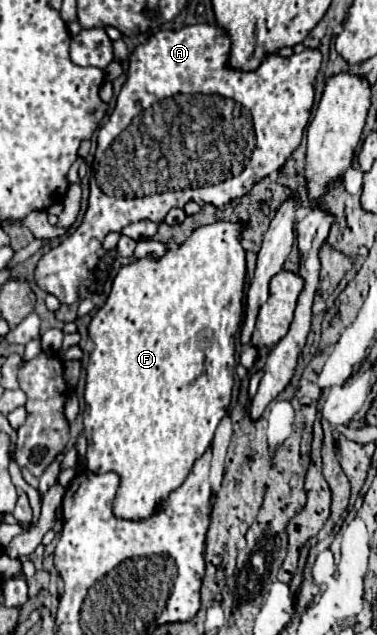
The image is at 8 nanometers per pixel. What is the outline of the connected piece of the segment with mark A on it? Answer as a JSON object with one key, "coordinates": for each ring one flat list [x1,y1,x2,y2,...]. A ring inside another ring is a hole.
{"coordinates":[[203,23,203,25,189,25,179,31,159,31,153,37,149,37,147,43,139,45,133,51,129,61,127,81,117,97,117,105,109,121,99,129,97,135,97,153,93,161,89,207,83,215,83,221,57,247,43,253,43,257,35,265,35,283,45,293,55,295,61,303,67,305,77,303,79,283,85,277,89,277,89,273,97,267,99,263,97,251,101,249,107,233,121,231,123,227,141,219,163,221,169,209,185,207,185,203,189,203,191,199,201,205,209,203,215,207,239,199,245,193,249,193,257,181,281,169,283,163,291,157,291,153,299,147,303,129,309,123,315,101,313,83,321,67,321,53,317,49,305,49,301,51,301,55,291,55,289,59,283,59,281,55,273,53,265,57,265,61,257,71,245,73,227,67,229,45,231,45,229,37,225,35,223,29]]}

